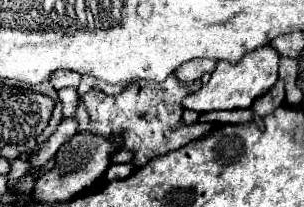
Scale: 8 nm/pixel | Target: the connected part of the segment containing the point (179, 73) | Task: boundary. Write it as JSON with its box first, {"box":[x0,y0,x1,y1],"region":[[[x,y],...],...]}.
{"box":[175,59,215,83],"region":[[[195,59],[195,61],[187,61],[187,65],[179,67],[175,71],[175,77],[183,83],[193,83],[195,79],[201,79],[203,73],[211,73],[215,69],[215,61],[207,61],[207,59]]]}

